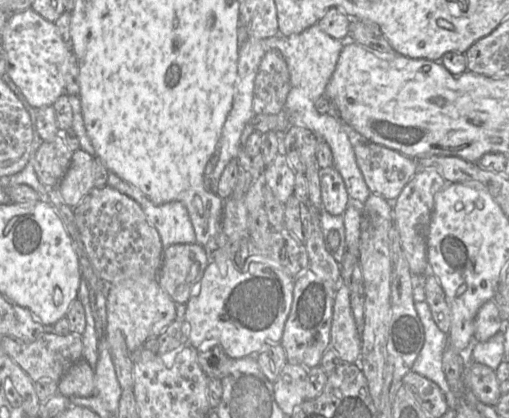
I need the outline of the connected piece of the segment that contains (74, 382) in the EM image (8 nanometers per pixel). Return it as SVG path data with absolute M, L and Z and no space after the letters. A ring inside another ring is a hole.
M84 359L74 363L58 381L58 392L67 397L89 397L95 392L94 368Z

